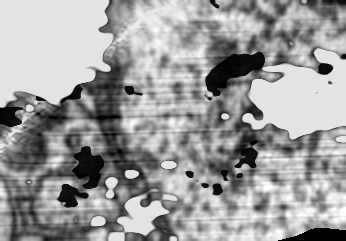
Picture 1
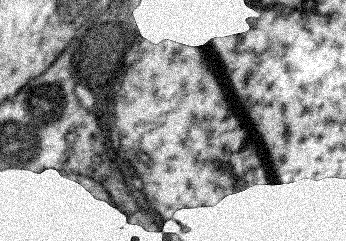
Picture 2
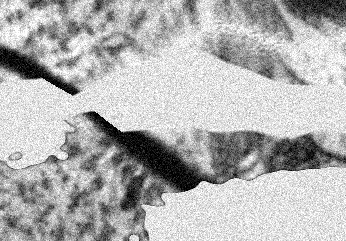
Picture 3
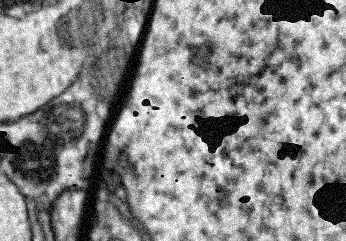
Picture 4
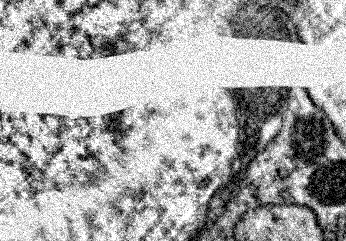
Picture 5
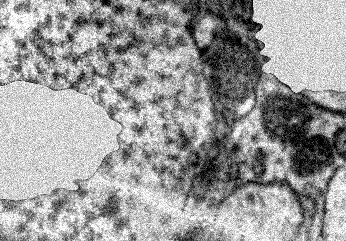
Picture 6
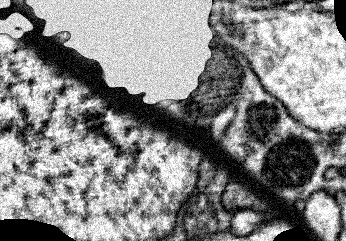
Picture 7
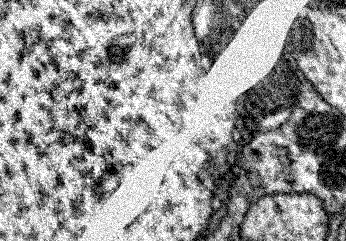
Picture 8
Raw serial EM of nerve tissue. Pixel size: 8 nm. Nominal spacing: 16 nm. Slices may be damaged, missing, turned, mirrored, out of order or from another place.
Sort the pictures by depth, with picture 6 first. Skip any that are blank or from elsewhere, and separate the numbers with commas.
6, 3, 4, 8, 2, 1, 5, 7

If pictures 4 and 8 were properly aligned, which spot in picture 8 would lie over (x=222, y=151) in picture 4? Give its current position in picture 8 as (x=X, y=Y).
(x=90, y=142)

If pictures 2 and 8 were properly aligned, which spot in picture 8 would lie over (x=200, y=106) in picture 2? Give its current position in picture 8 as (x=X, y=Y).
(x=133, y=108)

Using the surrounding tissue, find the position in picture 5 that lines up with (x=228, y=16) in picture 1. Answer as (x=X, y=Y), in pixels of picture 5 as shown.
(x=112, y=13)

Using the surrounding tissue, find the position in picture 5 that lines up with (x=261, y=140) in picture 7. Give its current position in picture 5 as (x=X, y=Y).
(x=308, y=159)

